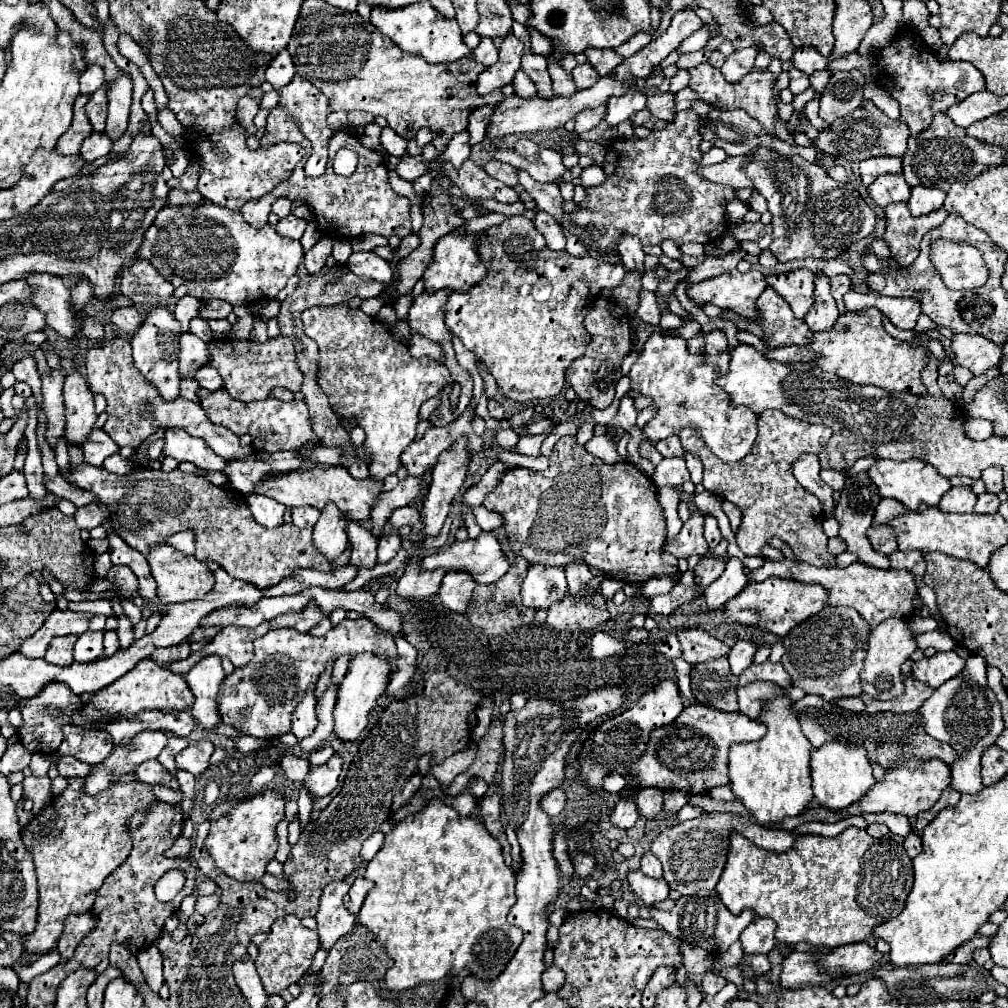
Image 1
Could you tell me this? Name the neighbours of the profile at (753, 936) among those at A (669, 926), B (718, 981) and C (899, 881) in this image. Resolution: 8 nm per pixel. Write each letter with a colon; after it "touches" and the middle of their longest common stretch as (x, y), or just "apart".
A: touches (746, 928)
B: apart
C: touches (775, 927)

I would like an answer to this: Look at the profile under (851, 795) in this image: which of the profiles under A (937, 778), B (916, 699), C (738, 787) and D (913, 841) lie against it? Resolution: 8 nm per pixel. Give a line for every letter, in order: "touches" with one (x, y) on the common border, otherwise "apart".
A: touches (861, 797)
B: touches (846, 744)
C: touches (810, 776)
D: apart

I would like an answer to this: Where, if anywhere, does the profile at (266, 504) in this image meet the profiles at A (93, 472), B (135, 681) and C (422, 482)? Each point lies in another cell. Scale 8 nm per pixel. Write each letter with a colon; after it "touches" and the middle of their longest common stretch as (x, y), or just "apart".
A: touches (255, 519)
B: apart
C: apart

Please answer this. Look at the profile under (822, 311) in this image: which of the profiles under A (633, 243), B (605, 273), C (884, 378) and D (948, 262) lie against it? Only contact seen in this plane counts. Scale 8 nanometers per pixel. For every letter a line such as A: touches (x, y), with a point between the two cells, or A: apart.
A: apart
B: apart
C: touches (831, 327)
D: apart

